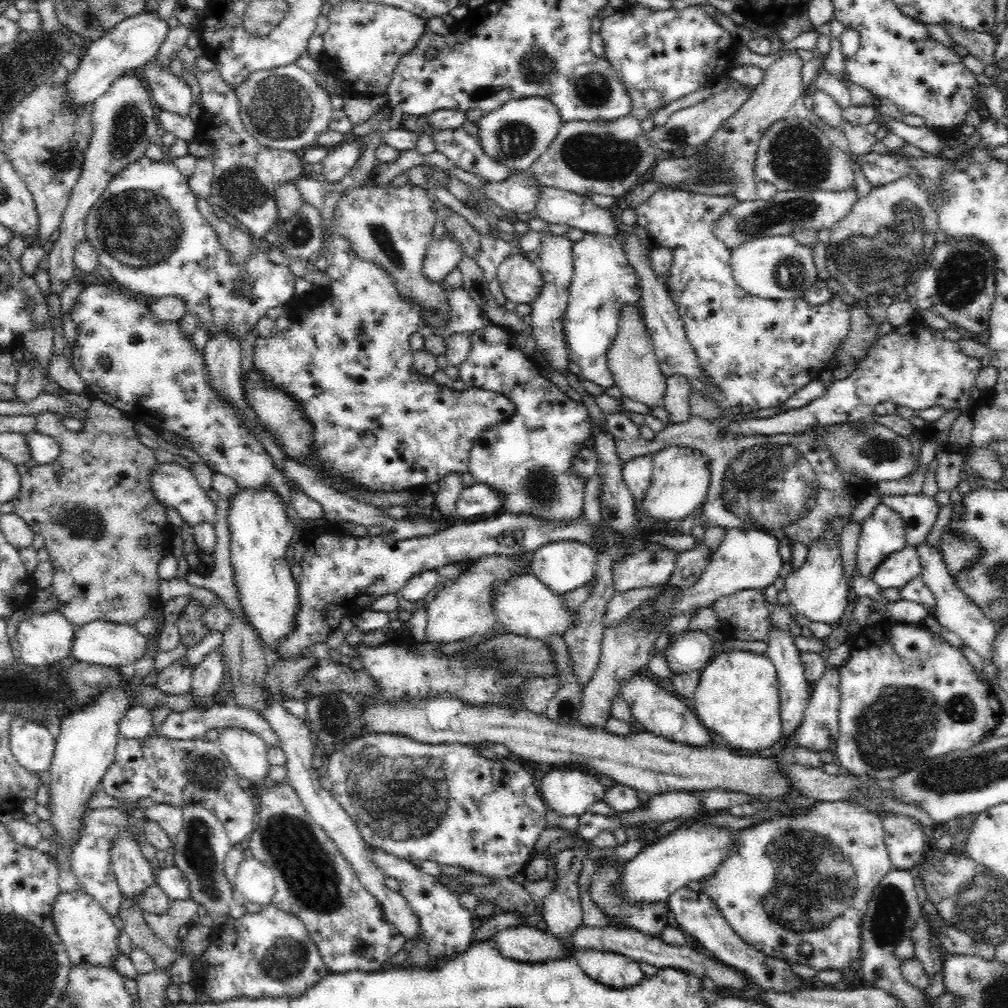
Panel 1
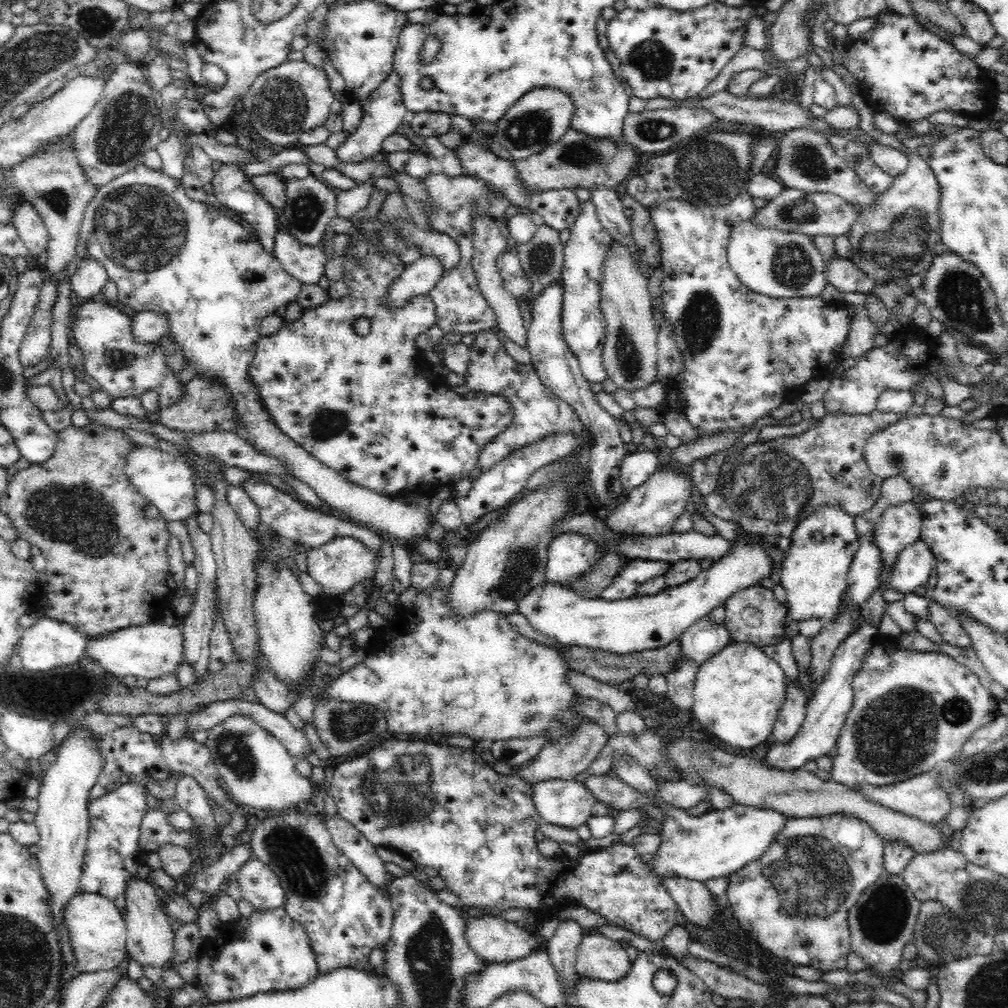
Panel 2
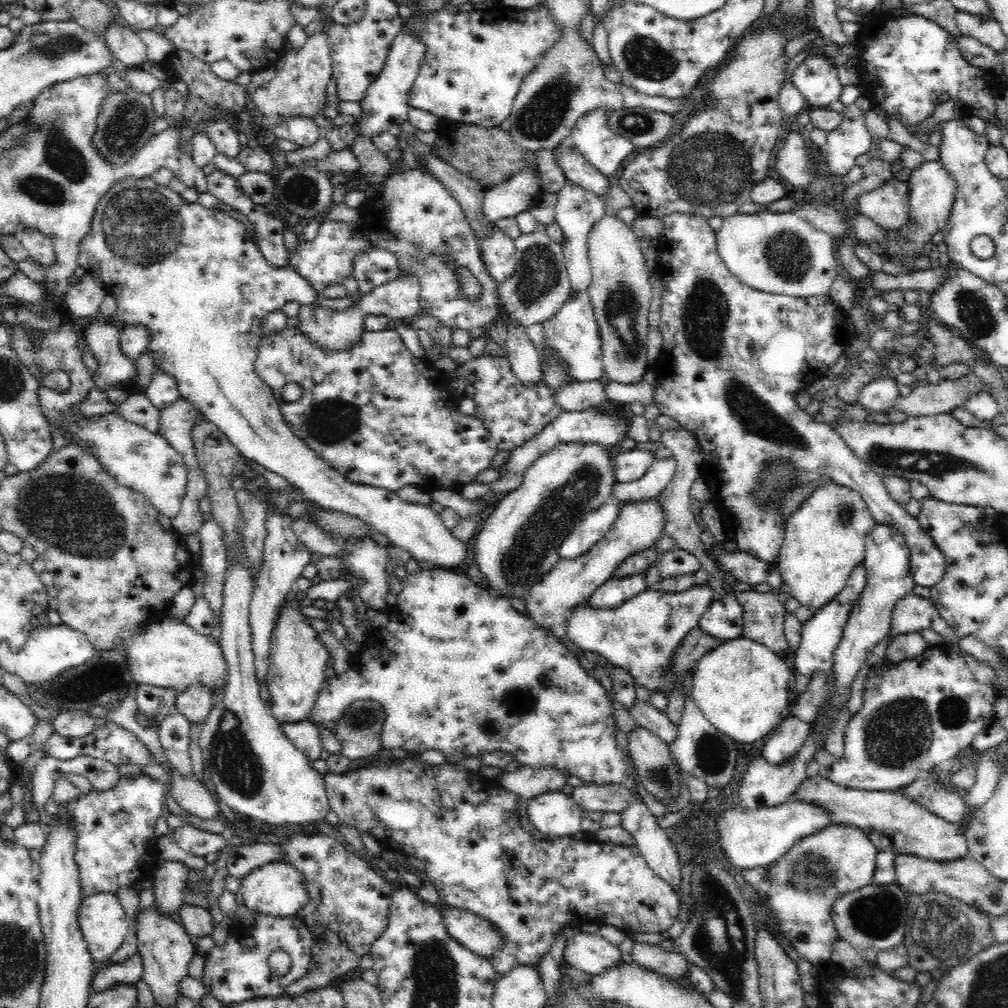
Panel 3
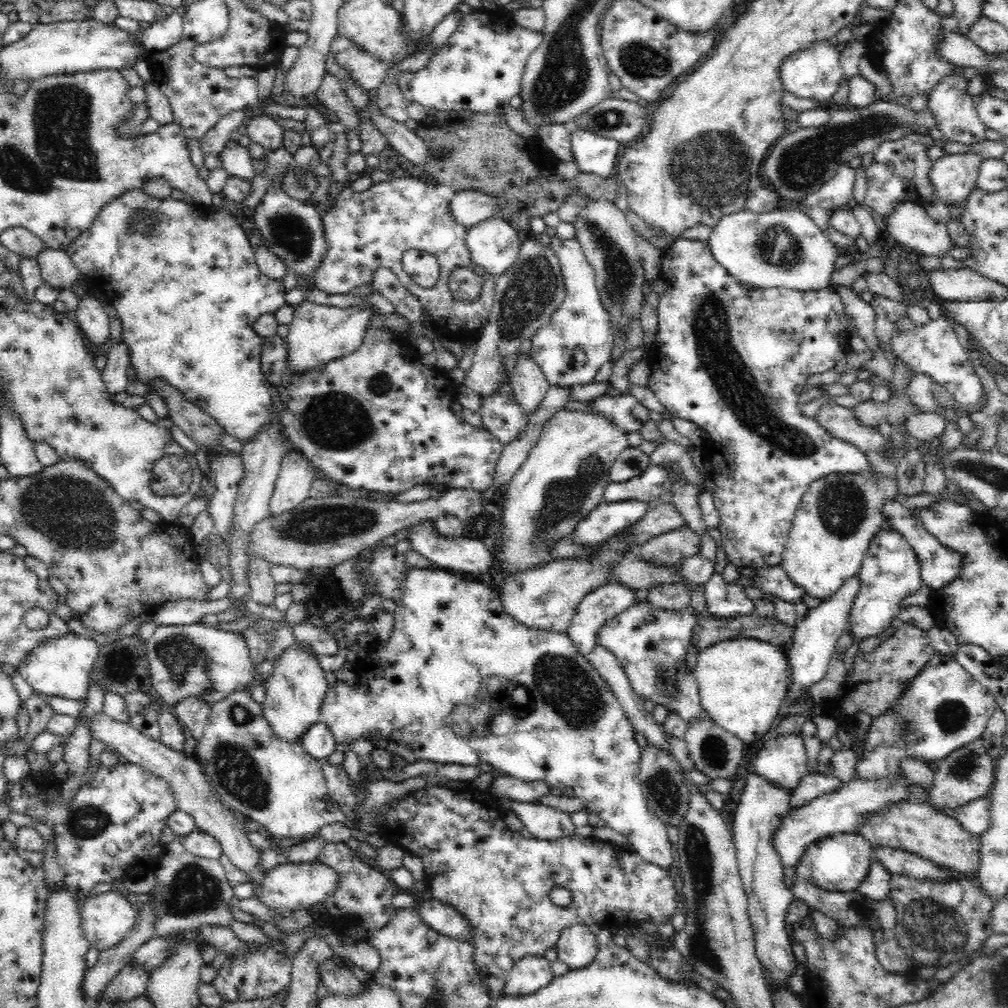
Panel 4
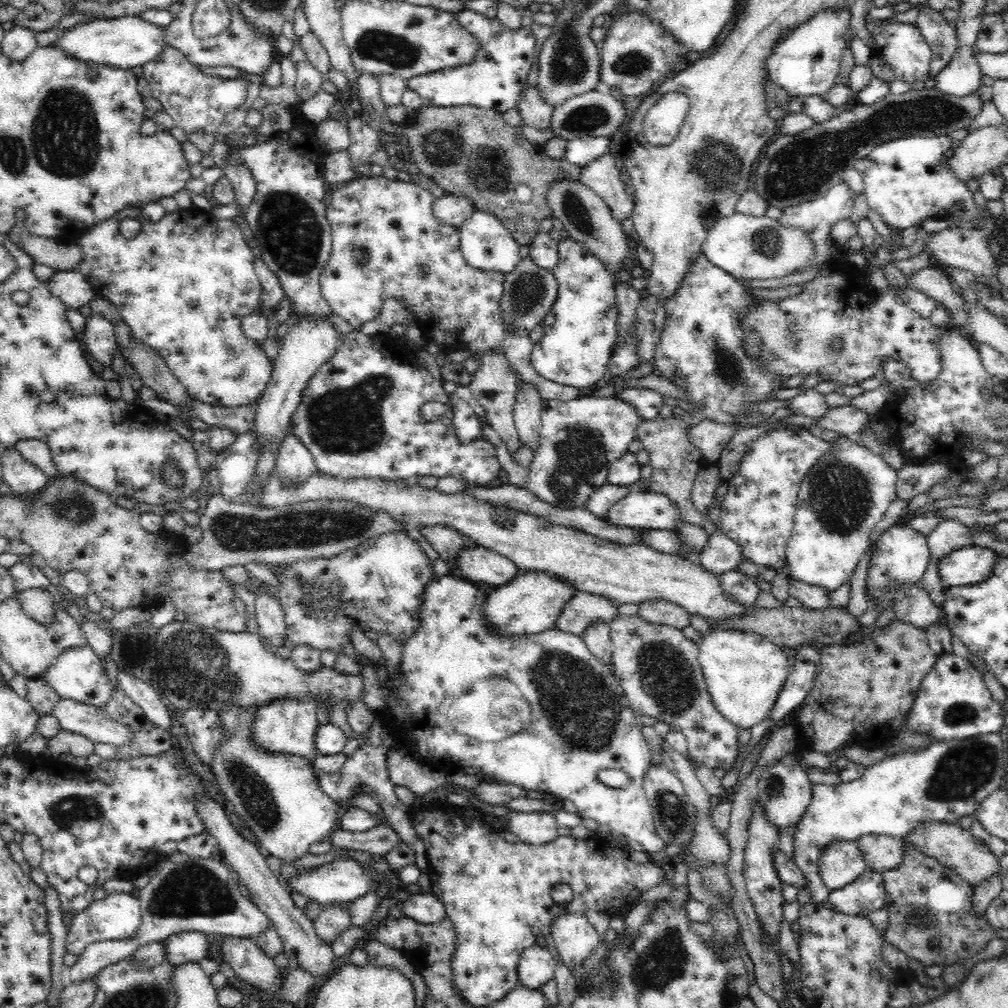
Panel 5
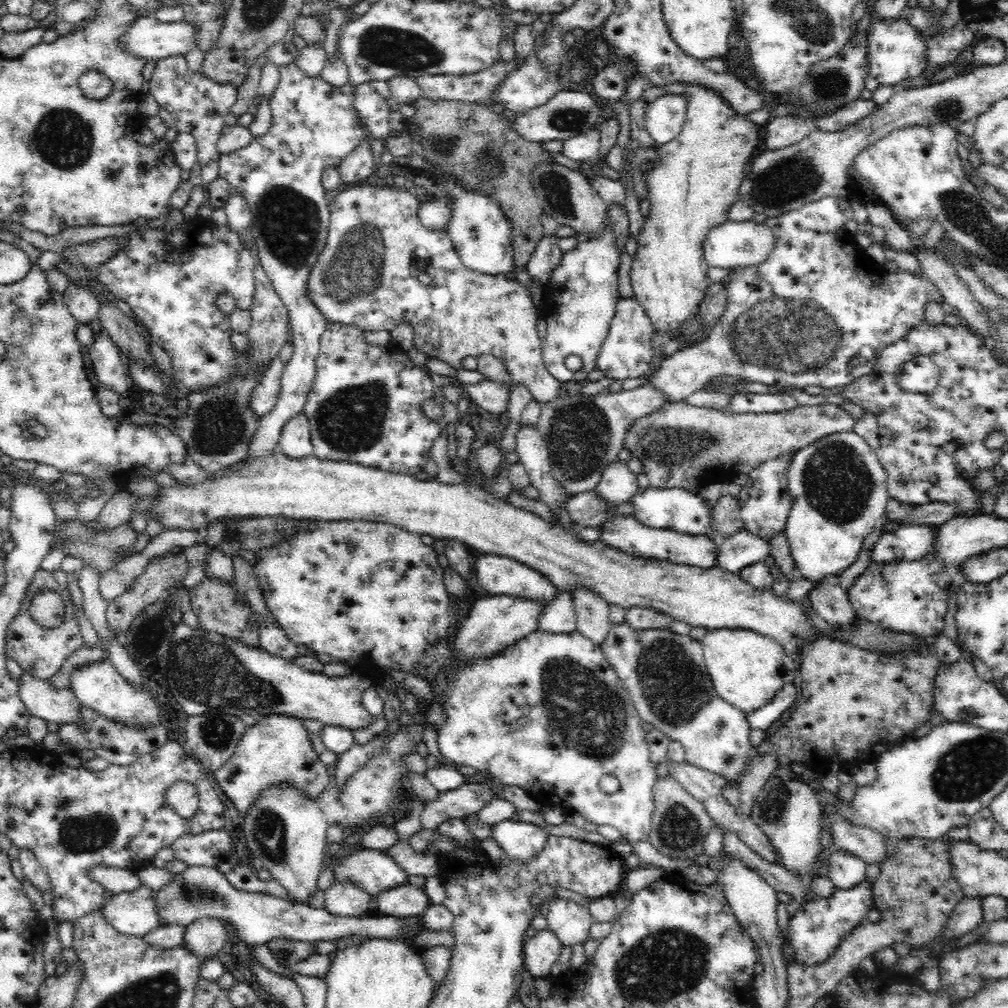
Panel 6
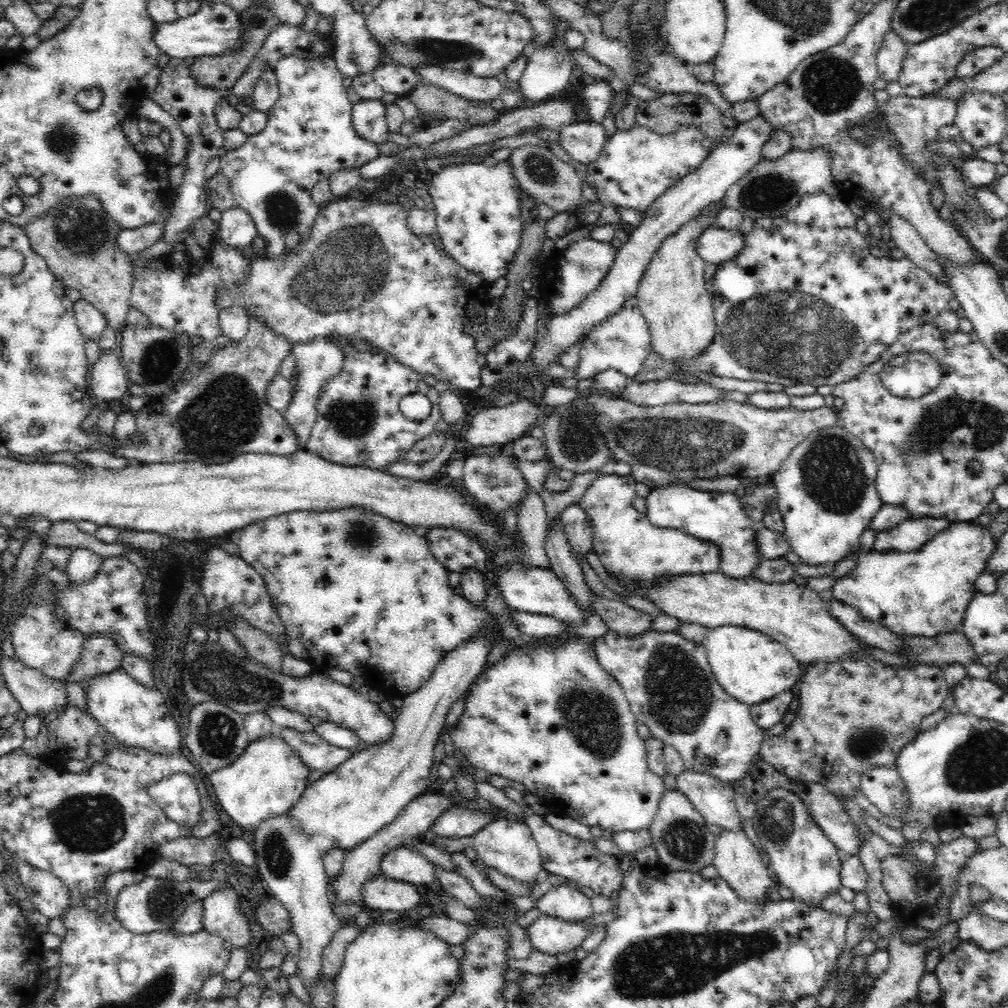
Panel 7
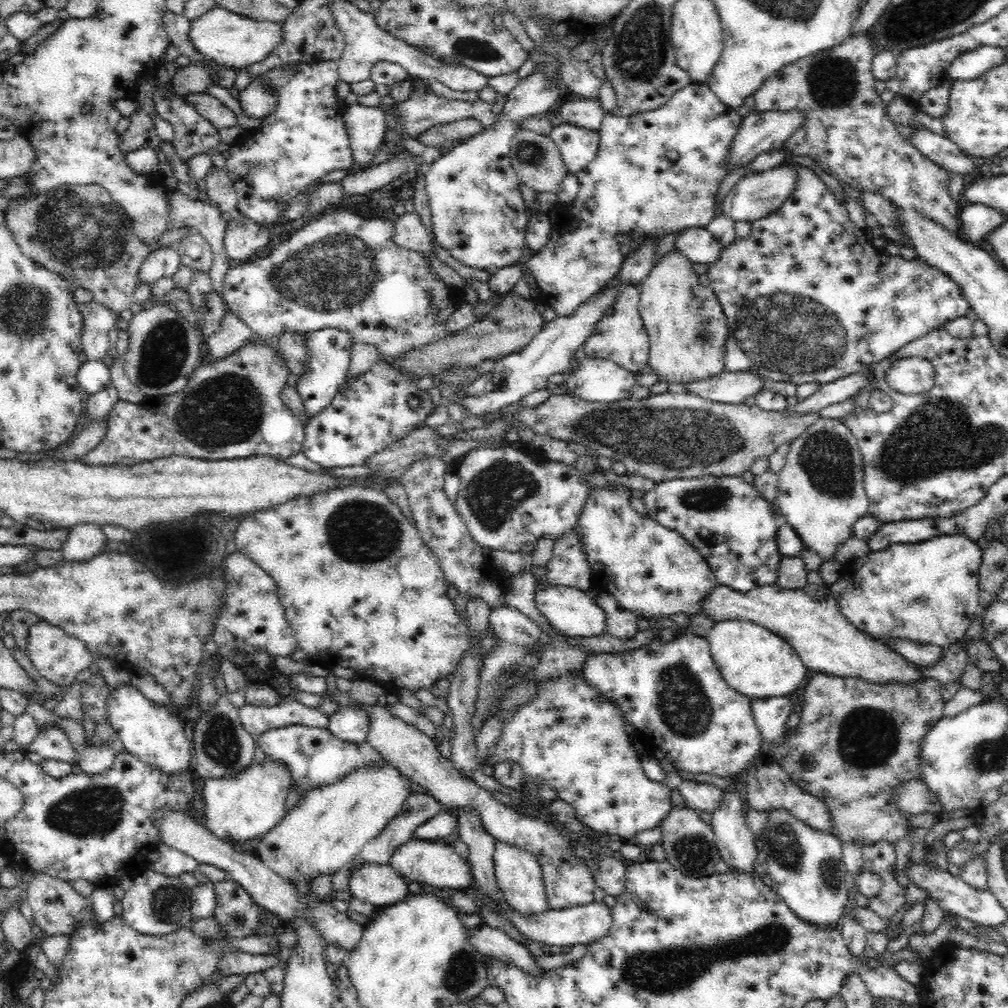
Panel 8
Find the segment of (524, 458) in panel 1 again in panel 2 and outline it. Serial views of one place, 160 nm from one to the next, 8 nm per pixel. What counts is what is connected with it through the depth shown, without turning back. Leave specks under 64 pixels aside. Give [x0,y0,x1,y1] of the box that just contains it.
[464,330,583,473]

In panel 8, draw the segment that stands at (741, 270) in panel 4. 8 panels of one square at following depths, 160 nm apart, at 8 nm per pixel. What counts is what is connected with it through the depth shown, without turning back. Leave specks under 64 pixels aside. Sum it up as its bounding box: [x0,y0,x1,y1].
[676,227,724,264]

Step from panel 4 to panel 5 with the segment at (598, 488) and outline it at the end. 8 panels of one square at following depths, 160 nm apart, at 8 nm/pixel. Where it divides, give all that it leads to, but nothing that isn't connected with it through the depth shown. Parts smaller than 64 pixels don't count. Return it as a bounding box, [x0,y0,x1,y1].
[524,396,640,509]

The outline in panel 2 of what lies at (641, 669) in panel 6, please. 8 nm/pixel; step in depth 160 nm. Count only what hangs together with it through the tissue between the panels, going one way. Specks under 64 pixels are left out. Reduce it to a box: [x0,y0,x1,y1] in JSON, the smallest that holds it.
[516,525,773,655]

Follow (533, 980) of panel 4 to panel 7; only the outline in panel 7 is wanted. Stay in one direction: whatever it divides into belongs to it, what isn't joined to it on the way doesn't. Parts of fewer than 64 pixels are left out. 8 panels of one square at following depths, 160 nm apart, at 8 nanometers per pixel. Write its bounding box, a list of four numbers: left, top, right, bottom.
[526,914,591,956]

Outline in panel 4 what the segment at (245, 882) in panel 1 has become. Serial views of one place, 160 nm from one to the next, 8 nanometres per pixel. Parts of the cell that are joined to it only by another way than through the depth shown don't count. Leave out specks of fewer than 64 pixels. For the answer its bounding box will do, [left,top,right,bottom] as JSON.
[253,863,338,913]

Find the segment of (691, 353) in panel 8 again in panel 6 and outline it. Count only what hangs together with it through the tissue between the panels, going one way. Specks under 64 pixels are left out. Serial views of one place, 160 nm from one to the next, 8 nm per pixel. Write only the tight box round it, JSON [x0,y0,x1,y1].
[629,82,762,336]

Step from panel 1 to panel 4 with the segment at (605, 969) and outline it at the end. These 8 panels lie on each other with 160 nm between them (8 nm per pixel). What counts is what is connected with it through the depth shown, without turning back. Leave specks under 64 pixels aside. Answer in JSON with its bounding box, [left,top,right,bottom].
[555,923,597,969]

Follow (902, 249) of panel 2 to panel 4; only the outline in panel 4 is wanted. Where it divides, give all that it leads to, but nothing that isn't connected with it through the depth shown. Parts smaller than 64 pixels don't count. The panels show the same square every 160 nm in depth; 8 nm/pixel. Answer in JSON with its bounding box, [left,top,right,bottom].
[928,154,982,207]

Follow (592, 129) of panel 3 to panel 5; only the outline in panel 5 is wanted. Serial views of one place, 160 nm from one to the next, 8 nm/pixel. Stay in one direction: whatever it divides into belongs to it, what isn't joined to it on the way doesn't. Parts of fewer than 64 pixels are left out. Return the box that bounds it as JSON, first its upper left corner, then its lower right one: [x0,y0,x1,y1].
[565,136,611,168]

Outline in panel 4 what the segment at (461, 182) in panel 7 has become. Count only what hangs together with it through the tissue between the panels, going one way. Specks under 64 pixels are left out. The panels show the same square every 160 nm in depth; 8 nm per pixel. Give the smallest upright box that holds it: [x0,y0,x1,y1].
[466,216,523,277]

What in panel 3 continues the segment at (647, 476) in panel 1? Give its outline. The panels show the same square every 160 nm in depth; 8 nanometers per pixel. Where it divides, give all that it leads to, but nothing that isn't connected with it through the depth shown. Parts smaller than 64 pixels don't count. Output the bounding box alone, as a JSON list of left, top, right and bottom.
[614,447,654,483]

